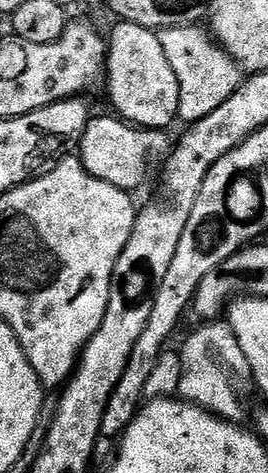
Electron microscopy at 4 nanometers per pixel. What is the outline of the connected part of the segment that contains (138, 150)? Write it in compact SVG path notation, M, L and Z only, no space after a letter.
M116 114L90 118L79 144L79 158L83 169L115 189L137 193L152 173L153 167L160 168L171 151L171 139L165 131L146 131L125 122Z

